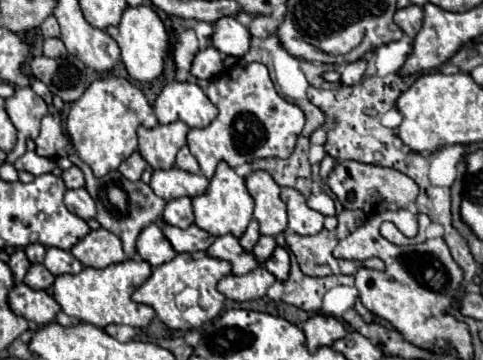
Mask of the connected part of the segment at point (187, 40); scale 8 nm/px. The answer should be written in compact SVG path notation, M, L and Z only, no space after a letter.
M186 30L178 36L178 42L174 46L174 62L180 70L190 70L192 58L198 54L198 40L192 30Z

